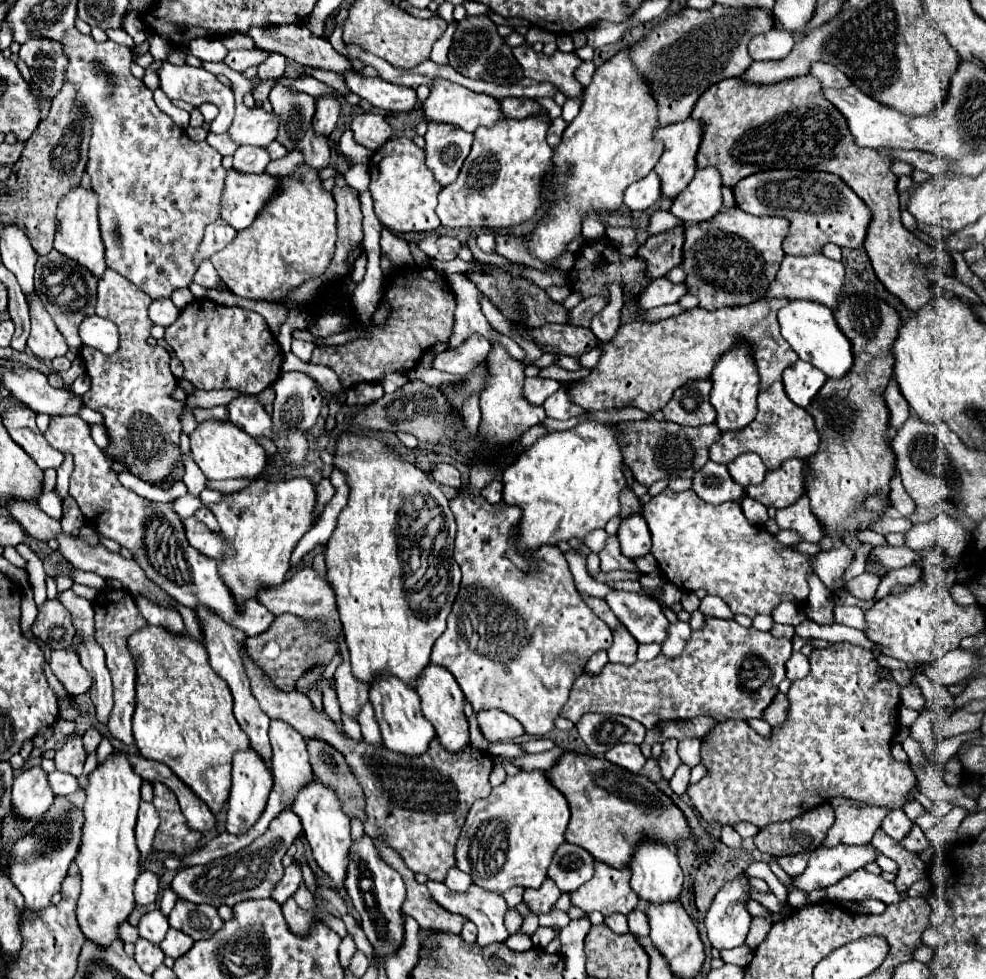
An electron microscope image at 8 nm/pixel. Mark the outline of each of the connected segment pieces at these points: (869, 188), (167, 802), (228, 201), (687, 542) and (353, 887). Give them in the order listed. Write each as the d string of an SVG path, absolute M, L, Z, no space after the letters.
M797 77L787 79L775 85L749 85L741 79L725 79L709 87L701 99L695 103L691 119L703 123L703 137L697 151L697 167L717 167L721 171L725 187L735 187L737 181L745 179L745 175L753 175L759 171L769 169L813 169L813 171L827 171L839 175L871 209L871 223L865 237L865 251L871 259L877 279L885 285L889 293L901 299L901 303L909 311L917 311L925 307L931 299L937 297L933 291L933 283L937 281L931 267L939 267L943 275L951 273L953 259L947 251L937 251L917 239L911 231L907 231L901 223L901 215L897 211L897 177L891 173L891 157L877 153L877 149L859 147L845 123L845 117L821 95L821 83L811 77Z
M153 783L153 793L155 793L153 805L161 817L153 847L157 851L167 851L177 857L193 853L199 847L201 833L191 831L187 827L187 821L179 809L177 797L165 783Z
M229 169L221 195L221 217L237 231L247 229L277 185L277 179L267 173L245 175L243 171Z
M665 489L651 497L643 507L645 513L653 535L651 553L667 581L679 589L705 589L709 595L721 597L733 613L743 613L751 619L759 613L769 615L781 601L793 601L801 607L807 603L809 585L805 577L811 573L809 555L789 551L767 529L751 525L739 503L711 505L697 499L693 489L683 493Z
M365 835L361 841L353 841L351 853L349 853L349 875L345 881L345 889L353 901L353 907L357 909L361 917L361 927L371 941L375 953L385 961L391 955L395 955L405 939L405 913L403 905L407 899L407 891L403 885L401 875L391 869L385 861L381 861L373 841Z

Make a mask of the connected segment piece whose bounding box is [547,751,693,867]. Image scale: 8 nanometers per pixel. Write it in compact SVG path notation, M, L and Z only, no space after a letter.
M567 751L561 755L557 765L547 771L547 775L567 797L571 807L571 821L565 839L587 849L601 863L629 867L637 845L647 839L675 847L693 837L685 813L663 791L659 791L651 779L639 773L629 773L607 759Z

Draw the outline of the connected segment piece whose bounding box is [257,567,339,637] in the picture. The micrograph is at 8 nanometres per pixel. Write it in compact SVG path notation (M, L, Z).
M303 567L301 571L295 571L291 575L291 579L287 577L281 587L261 587L261 591L257 591L257 599L273 613L273 615L281 615L281 613L293 613L299 615L301 619L321 619L325 623L327 633L333 637L339 631L339 619L337 619L337 611L335 603L333 603L333 591L329 589L329 585L315 573L313 567Z

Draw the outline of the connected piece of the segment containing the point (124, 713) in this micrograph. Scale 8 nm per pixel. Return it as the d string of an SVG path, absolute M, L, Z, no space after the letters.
M73 585L73 591L89 601L99 603L101 609L105 609L105 617L97 619L97 627L95 627L95 639L97 643L103 647L105 655L107 655L107 669L111 673L113 679L113 697L115 697L115 705L113 711L109 715L109 731L113 737L117 737L119 741L123 741L125 745L133 743L133 733L131 733L131 719L133 719L133 711L135 711L135 661L131 657L131 653L127 651L127 637L135 631L139 631L141 627L147 625L147 621L141 617L133 597L127 591L103 591L99 595L97 589L85 587L85 585Z

